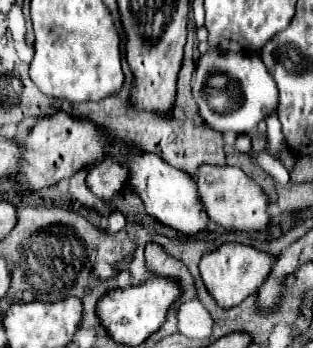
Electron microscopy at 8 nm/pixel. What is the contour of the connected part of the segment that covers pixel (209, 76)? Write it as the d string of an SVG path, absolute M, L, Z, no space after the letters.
M208 51L200 55L192 79L192 97L198 105L200 117L210 129L220 133L232 131L236 135L254 131L256 125L278 107L278 89L254 51Z

